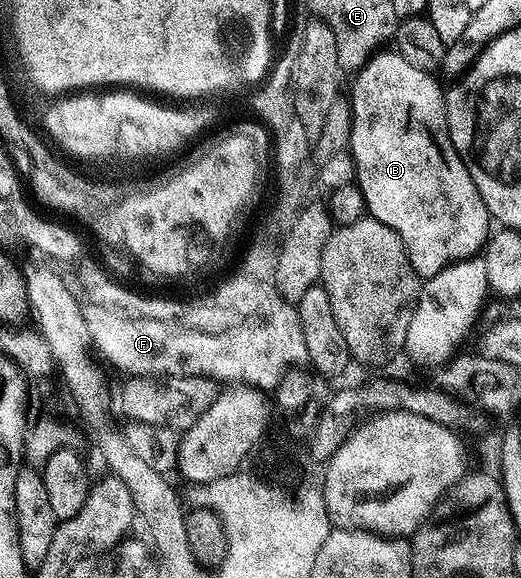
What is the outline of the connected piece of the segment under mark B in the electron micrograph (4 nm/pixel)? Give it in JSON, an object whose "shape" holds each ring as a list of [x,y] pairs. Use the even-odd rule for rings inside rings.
{"shape":[[[383,48],[368,58],[363,66],[354,71],[351,82],[351,145],[349,153],[355,165],[354,185],[359,187],[361,196],[365,196],[367,214],[375,218],[381,224],[393,228],[397,236],[401,236],[401,244],[405,244],[405,252],[409,256],[409,264],[419,273],[420,279],[426,280],[437,276],[445,267],[451,266],[454,262],[460,262],[466,258],[476,257],[486,247],[493,233],[493,219],[485,208],[485,200],[481,200],[481,192],[477,192],[477,184],[473,184],[473,176],[469,176],[469,168],[461,160],[457,148],[453,148],[453,140],[449,136],[449,124],[447,123],[447,99],[444,87],[439,87],[436,75],[429,70],[413,68],[405,56],[401,56],[394,49]]]}

